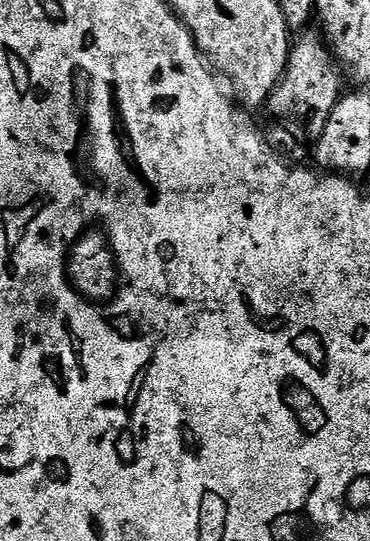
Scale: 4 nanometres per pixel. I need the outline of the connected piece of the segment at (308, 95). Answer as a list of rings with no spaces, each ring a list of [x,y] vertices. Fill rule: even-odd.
[[[304,33],[291,44],[288,64],[276,88],[267,100],[274,118],[280,122],[284,135],[292,143],[304,147],[315,145],[322,137],[323,129],[342,96],[340,71],[337,60],[327,42],[319,34]],[[336,65],[338,68],[336,68]]]

